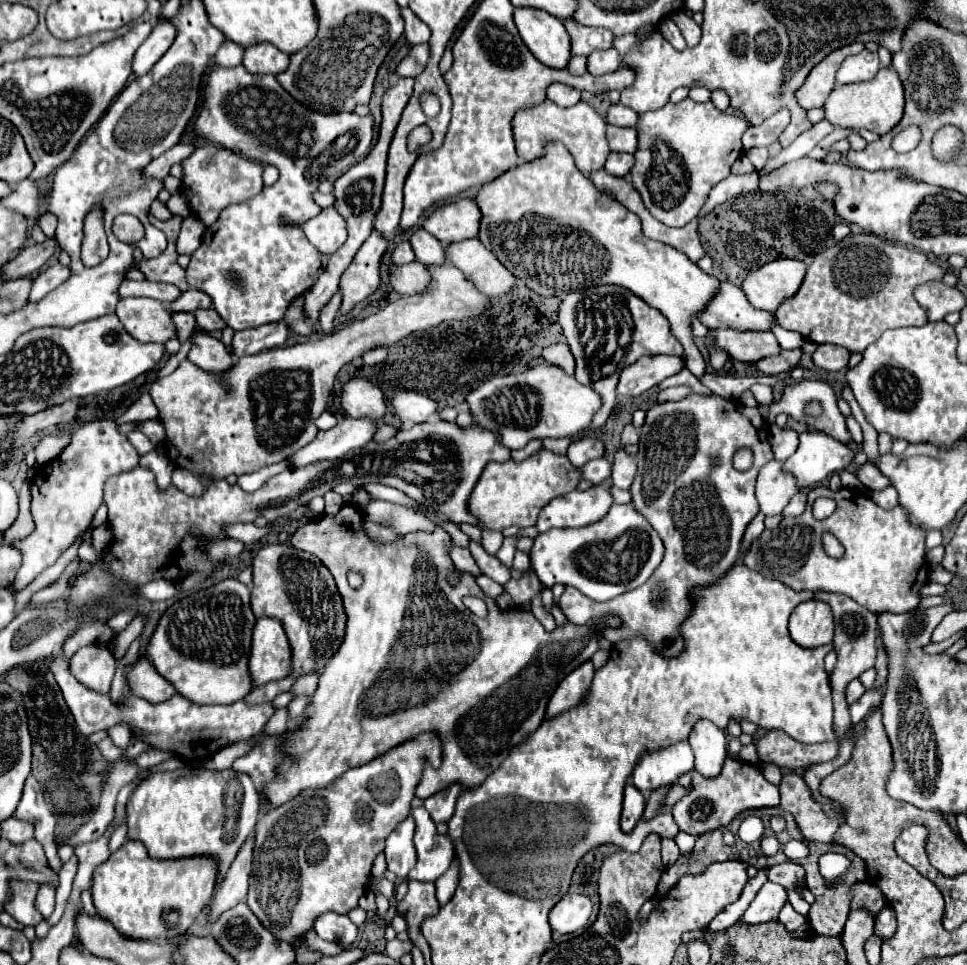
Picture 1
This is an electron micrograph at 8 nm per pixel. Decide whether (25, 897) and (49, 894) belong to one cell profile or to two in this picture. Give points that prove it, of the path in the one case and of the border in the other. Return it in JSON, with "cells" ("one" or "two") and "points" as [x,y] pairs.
{"cells":"two","points":[[40,884],[40,891],[38,892],[36,898],[36,908],[41,912],[41,915],[43,915],[44,918]]}

